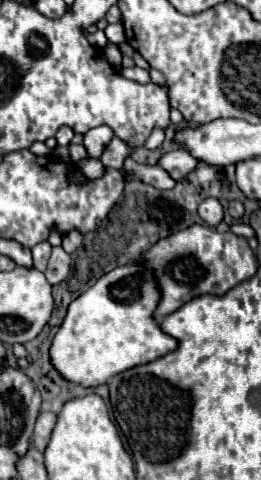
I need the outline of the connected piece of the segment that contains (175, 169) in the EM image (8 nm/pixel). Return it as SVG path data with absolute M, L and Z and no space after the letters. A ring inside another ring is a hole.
M176 149L176 151L162 155L156 161L156 165L160 165L174 181L178 181L178 179L186 177L198 165L198 161L186 149Z

